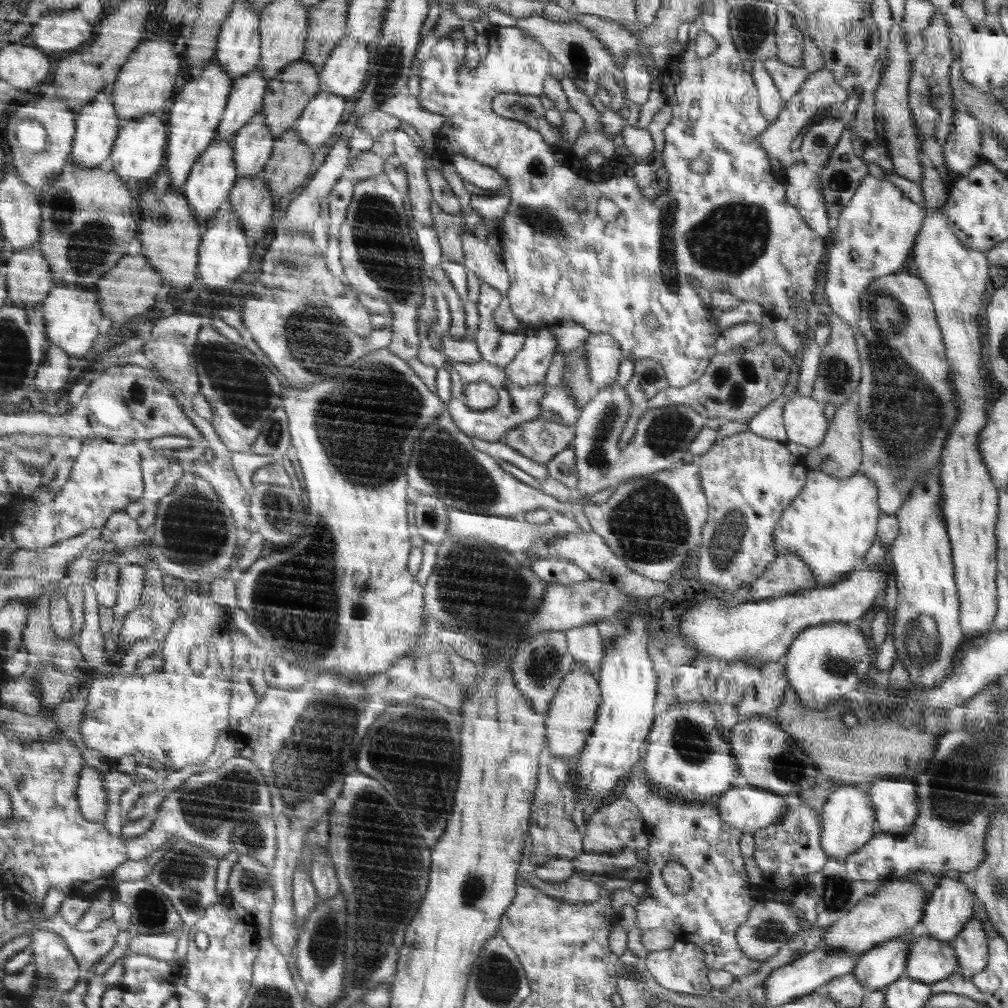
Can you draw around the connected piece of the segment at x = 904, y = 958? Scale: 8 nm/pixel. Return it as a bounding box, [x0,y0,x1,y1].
[851,935,911,992]

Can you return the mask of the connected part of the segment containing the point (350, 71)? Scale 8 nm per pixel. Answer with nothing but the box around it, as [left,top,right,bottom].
[319,35,370,97]

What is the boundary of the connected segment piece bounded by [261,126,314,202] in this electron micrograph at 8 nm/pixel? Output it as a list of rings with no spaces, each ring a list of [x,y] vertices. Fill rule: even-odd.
[[[294,126],[275,139],[274,152],[261,176],[277,202],[286,201],[286,194],[302,186],[310,172],[314,149],[300,139]]]

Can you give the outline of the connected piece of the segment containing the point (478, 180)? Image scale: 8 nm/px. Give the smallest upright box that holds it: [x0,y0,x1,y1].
[450,155,507,191]

